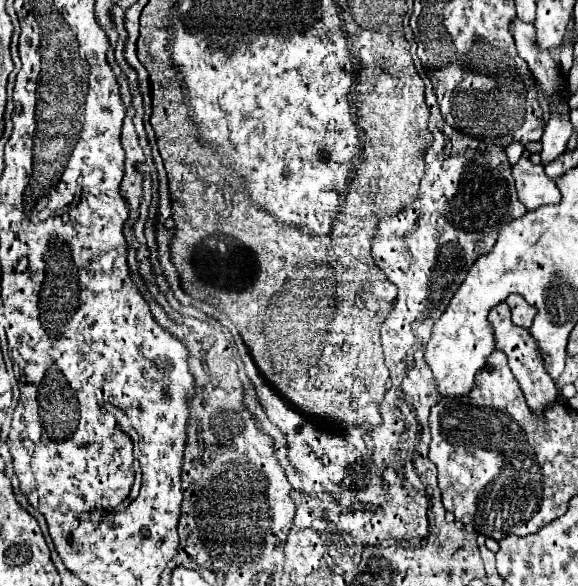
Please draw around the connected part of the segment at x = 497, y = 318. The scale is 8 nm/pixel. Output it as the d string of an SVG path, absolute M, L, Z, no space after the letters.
M498 304L490 314L488 314L488 320L494 328L494 336L496 336L496 348L506 352L508 356L508 364L516 376L516 380L520 382L522 390L524 390L524 396L526 396L526 402L530 408L534 408L536 414L542 414L542 410L546 406L550 406L552 402L556 402L556 384L554 380L548 376L546 368L544 368L544 362L542 362L542 356L536 348L536 340L532 340L530 332L526 328L520 328L520 326L514 326L512 320L510 320L510 308L508 304Z

